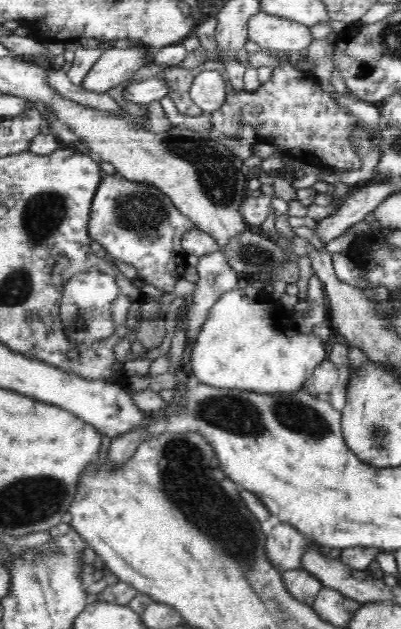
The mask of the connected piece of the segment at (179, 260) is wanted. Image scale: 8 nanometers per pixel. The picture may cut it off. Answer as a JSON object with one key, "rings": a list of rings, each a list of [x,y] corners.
{"rings":[[[118,174],[102,175],[91,205],[88,233],[91,241],[102,245],[103,252],[137,269],[138,283],[148,291],[172,291],[183,278],[188,262],[181,241],[185,233],[197,229],[186,214],[178,211],[170,198],[155,185],[130,181]]]}

